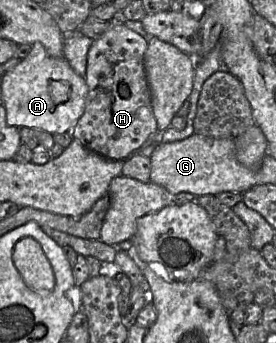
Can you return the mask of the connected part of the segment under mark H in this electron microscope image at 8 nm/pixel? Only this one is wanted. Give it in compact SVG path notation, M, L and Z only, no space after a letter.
M119 18L111 20L110 29L94 41L87 54L85 80L88 86L85 111L71 131L87 149L110 160L126 160L138 153L143 146L152 144L152 137L159 131L154 116L151 92L144 68L144 55L148 41L128 28Z

